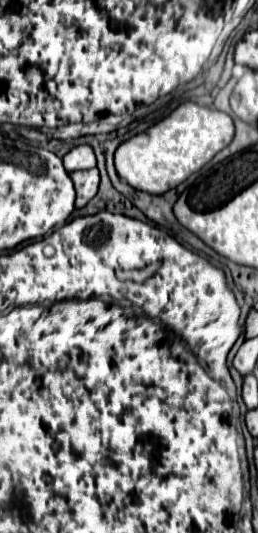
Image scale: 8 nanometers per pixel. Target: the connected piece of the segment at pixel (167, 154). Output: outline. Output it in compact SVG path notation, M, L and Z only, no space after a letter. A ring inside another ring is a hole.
M182 102L172 114L150 126L146 132L122 142L114 152L114 164L118 176L132 188L148 194L164 194L208 164L216 152L232 142L232 138L234 124L228 114L196 102Z

